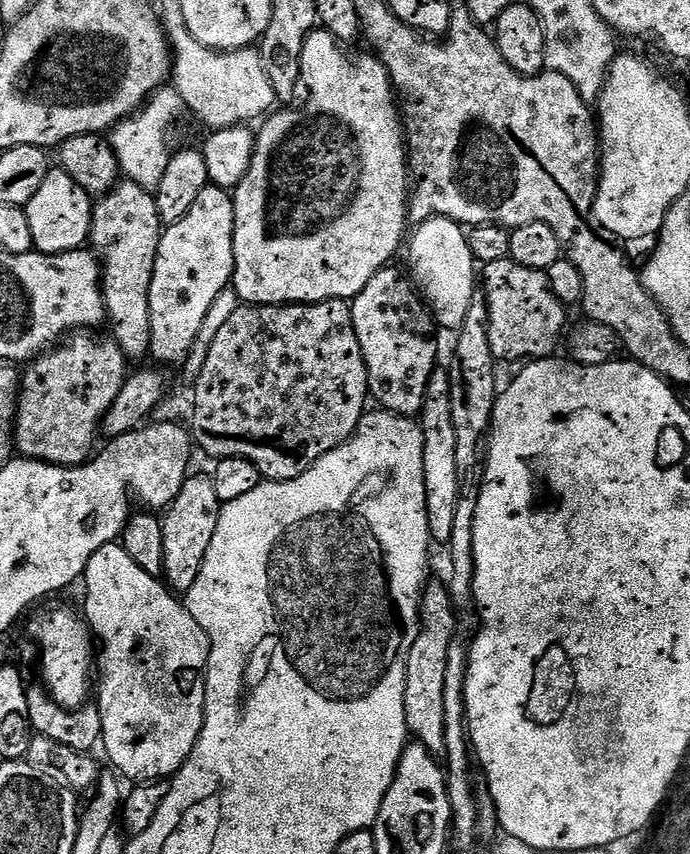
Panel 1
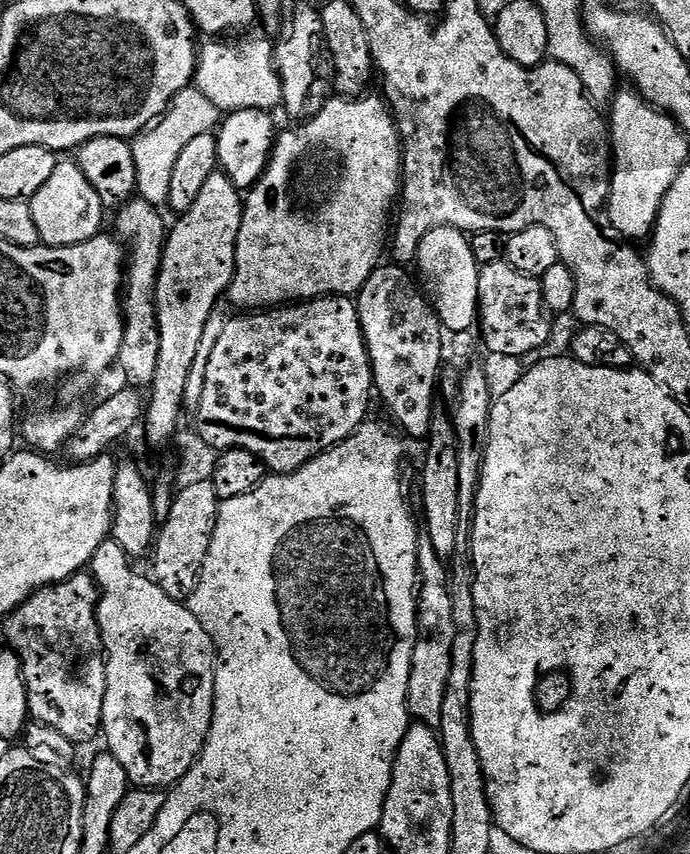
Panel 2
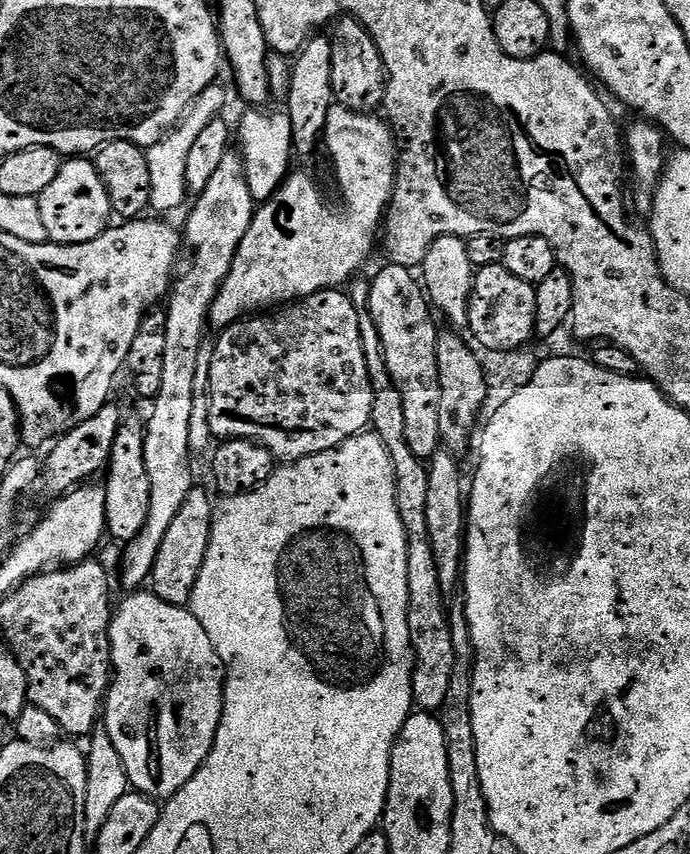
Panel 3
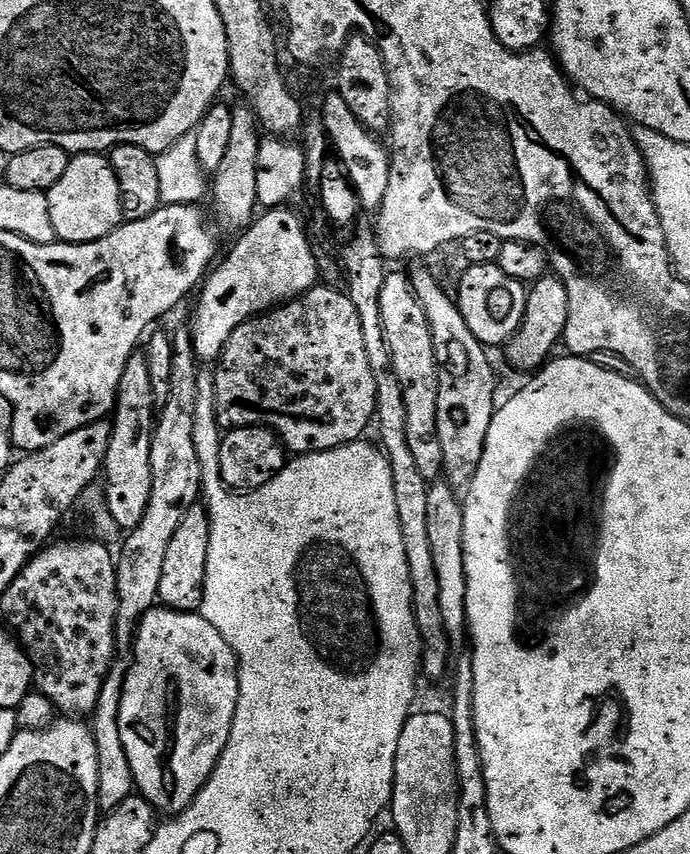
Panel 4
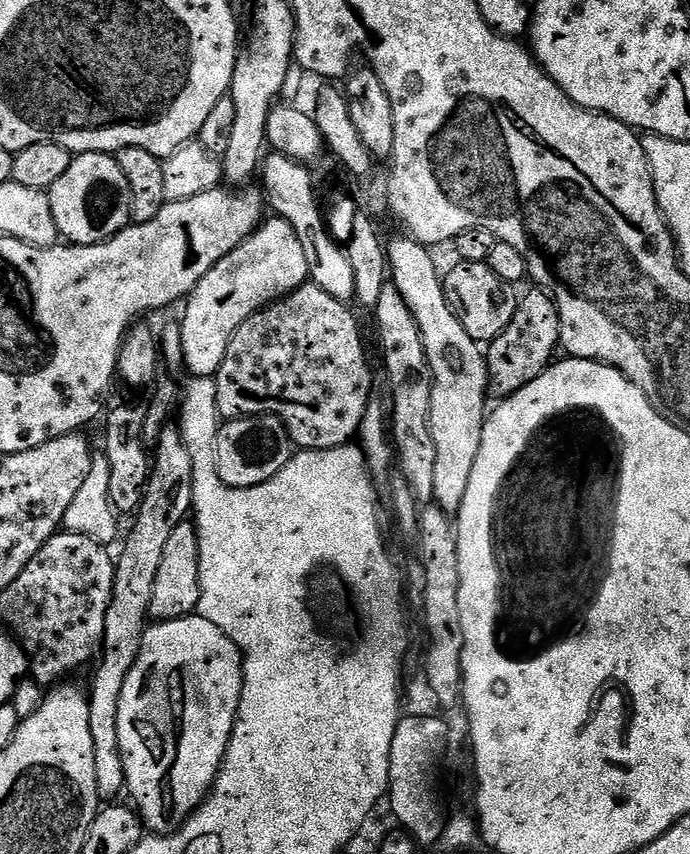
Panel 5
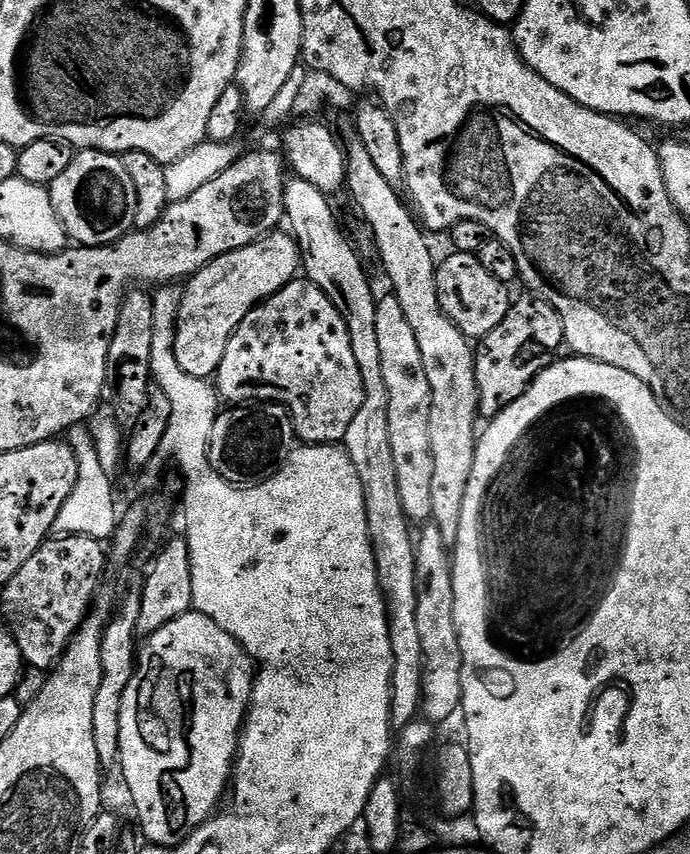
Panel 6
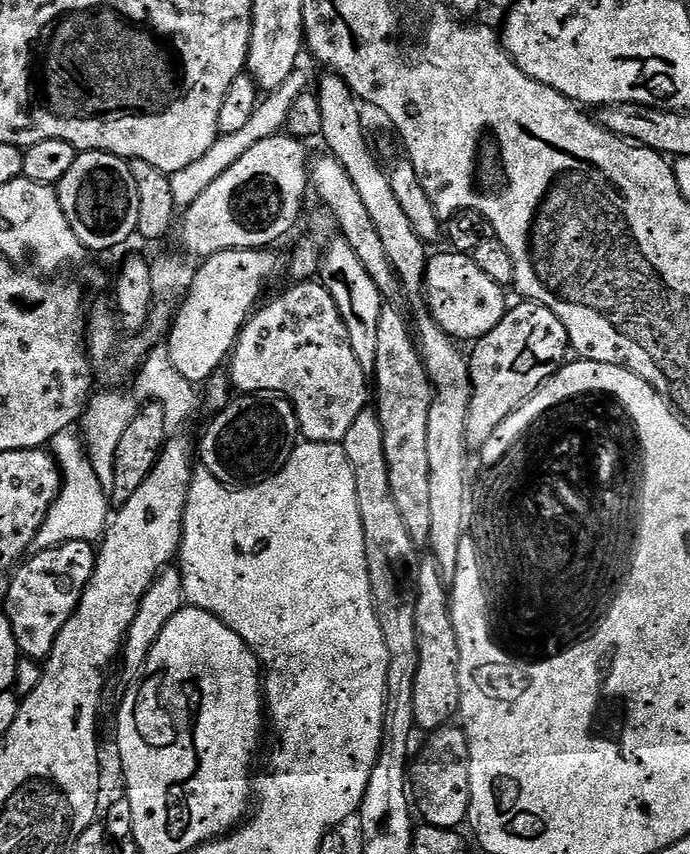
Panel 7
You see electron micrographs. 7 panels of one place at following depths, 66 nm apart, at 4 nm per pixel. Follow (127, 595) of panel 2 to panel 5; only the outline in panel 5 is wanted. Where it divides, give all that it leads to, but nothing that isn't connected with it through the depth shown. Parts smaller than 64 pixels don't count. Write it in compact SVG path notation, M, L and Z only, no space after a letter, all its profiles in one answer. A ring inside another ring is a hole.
M193 614L177 620L156 622L145 627L144 637L140 643L140 653L126 678L126 686L122 686L122 694L118 702L118 742L120 743L120 756L124 760L127 791L129 793L132 791L132 796L136 799L135 807L138 809L138 815L143 827L149 833L167 834L180 831L180 827L204 803L205 796L212 791L212 784L216 781L217 774L220 773L220 763L224 761L224 755L236 725L236 715L243 689L244 658L240 655L240 648L230 638L226 638L226 634L222 634L222 630L218 630L218 626L214 626L214 622L206 622L206 618Z

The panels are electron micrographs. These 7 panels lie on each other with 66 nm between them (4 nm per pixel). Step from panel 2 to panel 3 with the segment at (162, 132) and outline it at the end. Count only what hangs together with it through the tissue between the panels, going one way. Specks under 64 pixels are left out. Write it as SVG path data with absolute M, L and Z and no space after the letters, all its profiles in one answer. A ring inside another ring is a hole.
M213 86L207 88L198 99L192 103L192 107L184 113L183 120L171 129L165 135L164 139L158 141L153 148L147 149L148 165L150 166L150 182L152 183L152 203L151 211L156 214L164 214L160 212L172 212L175 208L180 208L184 204L184 196L189 195L188 183L186 182L186 158L190 158L190 149L194 146L194 141L202 134L202 130L206 130L206 126L210 126L212 120L217 119L218 112L215 112L216 99L219 98L219 87Z

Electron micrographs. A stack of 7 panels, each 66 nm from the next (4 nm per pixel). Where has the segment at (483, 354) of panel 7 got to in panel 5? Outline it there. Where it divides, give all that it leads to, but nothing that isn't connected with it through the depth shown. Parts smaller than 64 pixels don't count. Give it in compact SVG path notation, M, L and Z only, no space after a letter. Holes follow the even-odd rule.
M543 290L531 291L525 296L523 293L522 302L517 303L516 321L506 330L502 330L502 334L487 345L489 393L493 397L512 396L522 386L534 382L534 378L538 378L553 361L553 352L560 345L560 318L556 314L556 306L551 295ZM524 320L540 320L540 328L536 324L532 324L528 328L528 324Z

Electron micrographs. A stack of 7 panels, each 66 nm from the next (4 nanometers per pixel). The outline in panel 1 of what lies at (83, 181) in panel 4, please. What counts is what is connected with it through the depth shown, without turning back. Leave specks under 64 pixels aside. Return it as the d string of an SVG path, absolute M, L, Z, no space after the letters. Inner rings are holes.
M53 167L46 182L42 182L42 190L38 190L38 194L34 194L26 205L33 249L47 256L83 249L92 234L93 207L94 200L89 192L77 180L70 178L63 168Z

